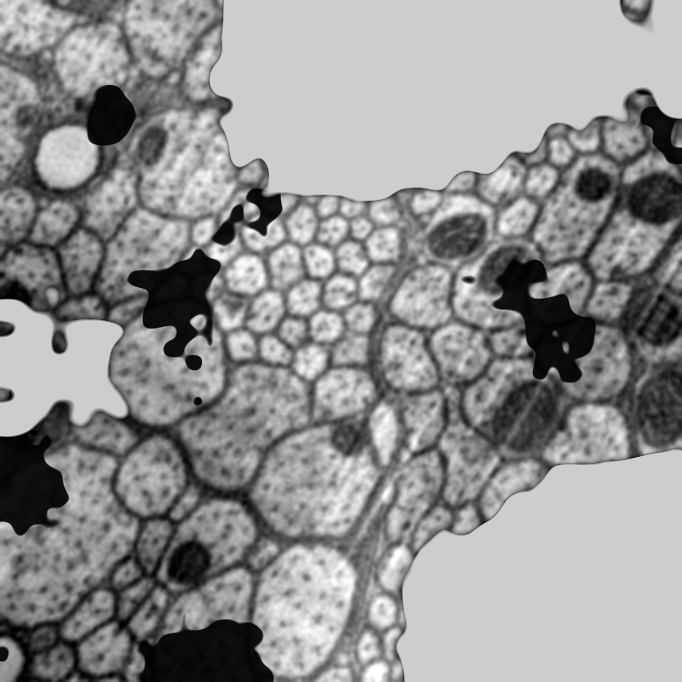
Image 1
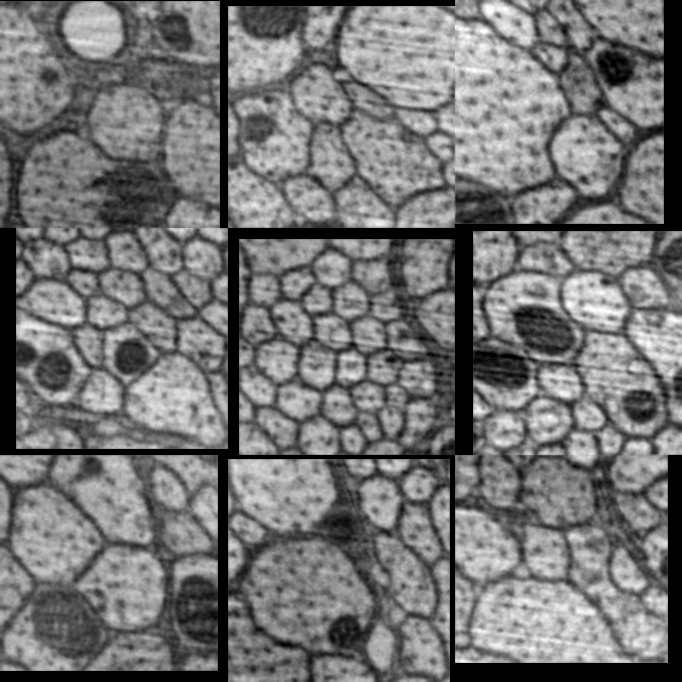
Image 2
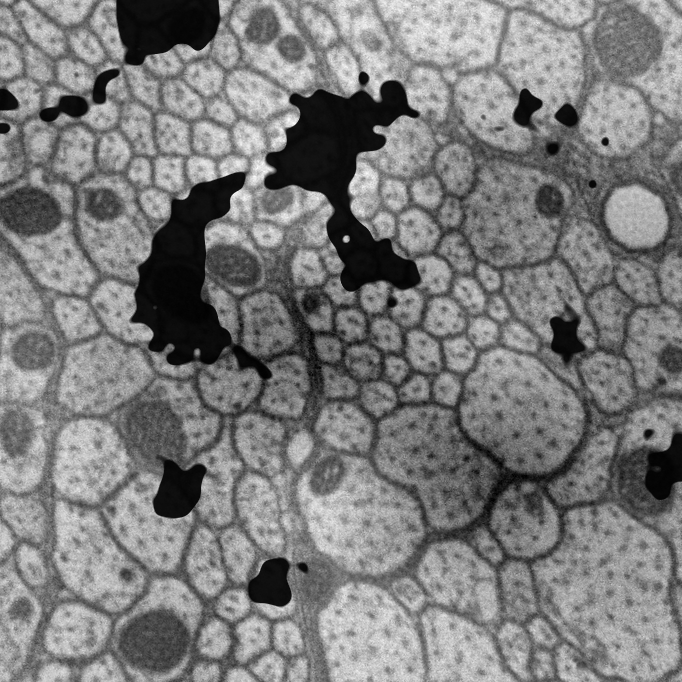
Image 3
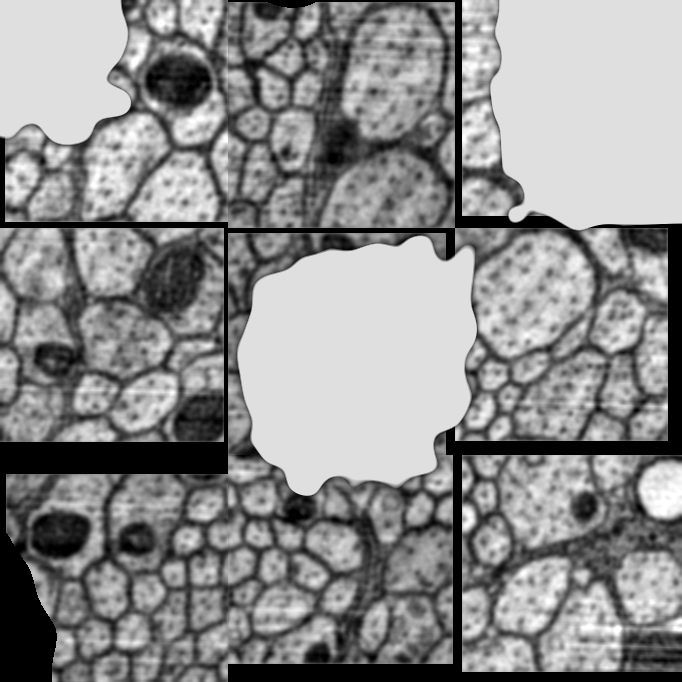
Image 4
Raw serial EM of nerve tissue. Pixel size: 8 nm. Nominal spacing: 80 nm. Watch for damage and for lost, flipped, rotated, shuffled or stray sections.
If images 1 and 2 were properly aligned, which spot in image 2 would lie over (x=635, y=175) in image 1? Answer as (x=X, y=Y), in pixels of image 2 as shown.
(x=681, y=411)

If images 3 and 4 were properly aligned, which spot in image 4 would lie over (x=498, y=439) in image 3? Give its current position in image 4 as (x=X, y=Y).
(x=505, y=266)

